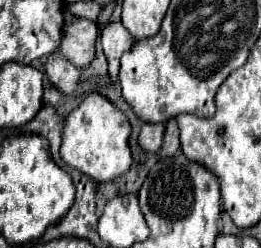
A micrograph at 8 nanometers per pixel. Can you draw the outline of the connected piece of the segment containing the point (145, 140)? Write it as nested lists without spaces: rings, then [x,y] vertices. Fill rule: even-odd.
[[[145,123],[139,135],[139,143],[143,145],[143,149],[151,153],[159,153],[163,147],[163,135],[165,135],[163,123]]]

